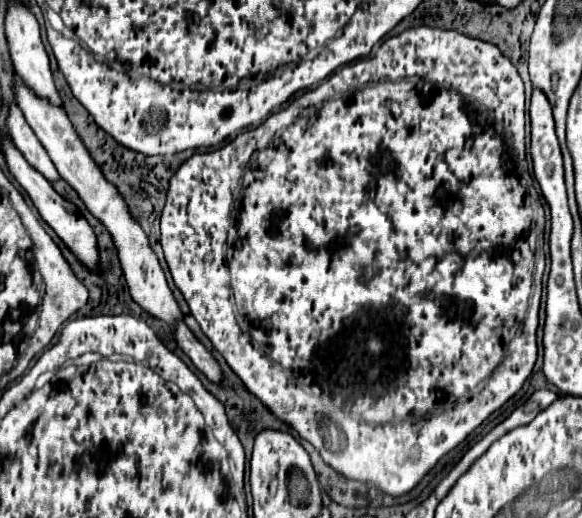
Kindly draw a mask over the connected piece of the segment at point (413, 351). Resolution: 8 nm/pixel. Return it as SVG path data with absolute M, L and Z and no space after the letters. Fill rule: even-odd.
M420 26L420 28L412 28L398 36L388 38L372 58L358 60L358 62L352 62L352 64L340 68L318 88L304 92L288 108L272 114L262 126L238 134L224 148L220 148L216 152L208 152L208 154L194 154L190 160L186 160L170 180L168 200L166 200L166 206L162 212L162 220L160 220L162 248L166 250L166 262L168 262L172 278L174 278L174 284L184 294L184 300L188 302L192 316L200 324L202 332L210 338L212 346L224 356L224 360L234 370L234 374L244 382L244 386L252 394L256 394L280 420L288 422L302 438L306 438L320 452L322 460L326 464L330 464L336 472L340 472L342 476L346 476L350 480L374 484L376 488L380 488L386 494L402 496L402 494L410 492L424 478L424 474L430 468L434 468L434 464L444 454L448 454L452 448L456 448L476 426L480 426L494 410L498 410L508 398L512 398L522 388L524 380L530 376L530 372L534 368L536 354L538 354L536 326L538 326L545 258L542 262L535 262L534 266L536 240L544 232L544 210L542 210L538 192L532 184L534 184L534 180L530 176L530 168L528 168L526 152L524 152L524 84L522 84L522 78L518 76L514 64L506 56L502 56L502 52L494 44L464 36L456 30L440 30L440 28ZM482 380L490 382L492 390L476 390L476 386Z

